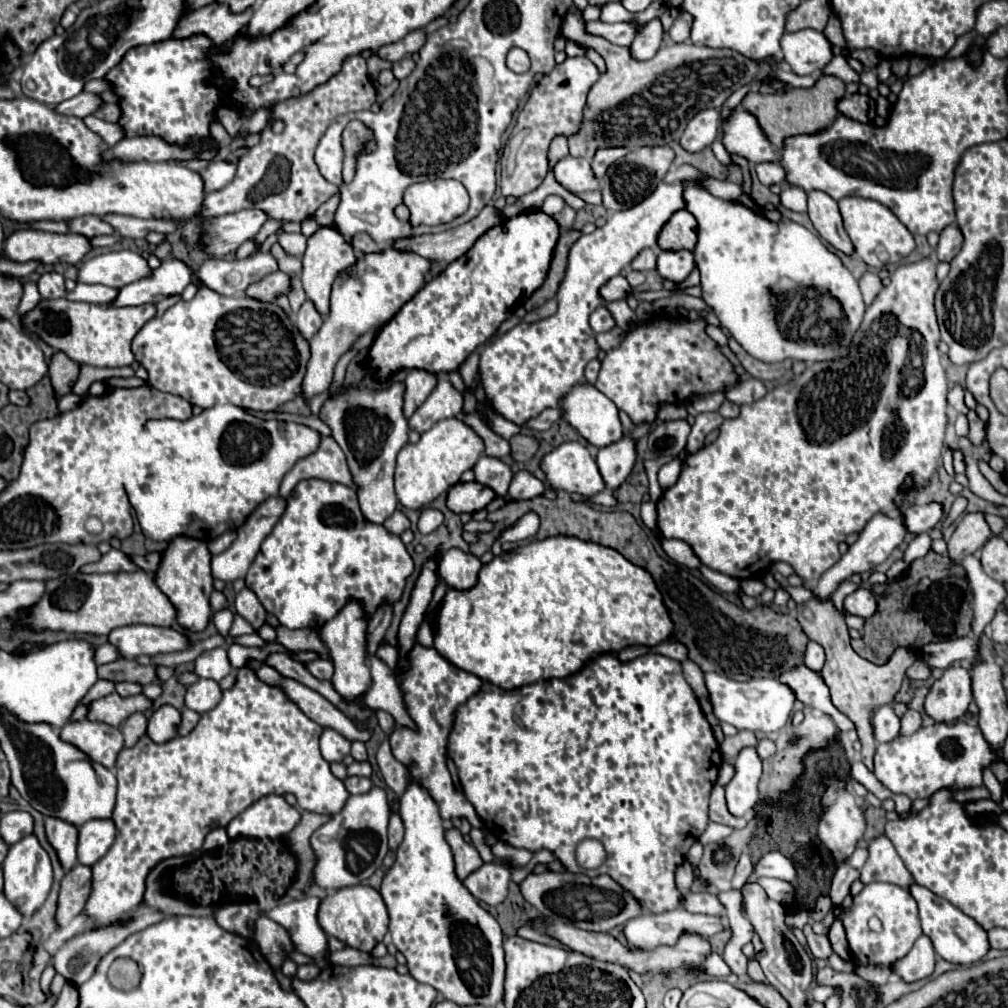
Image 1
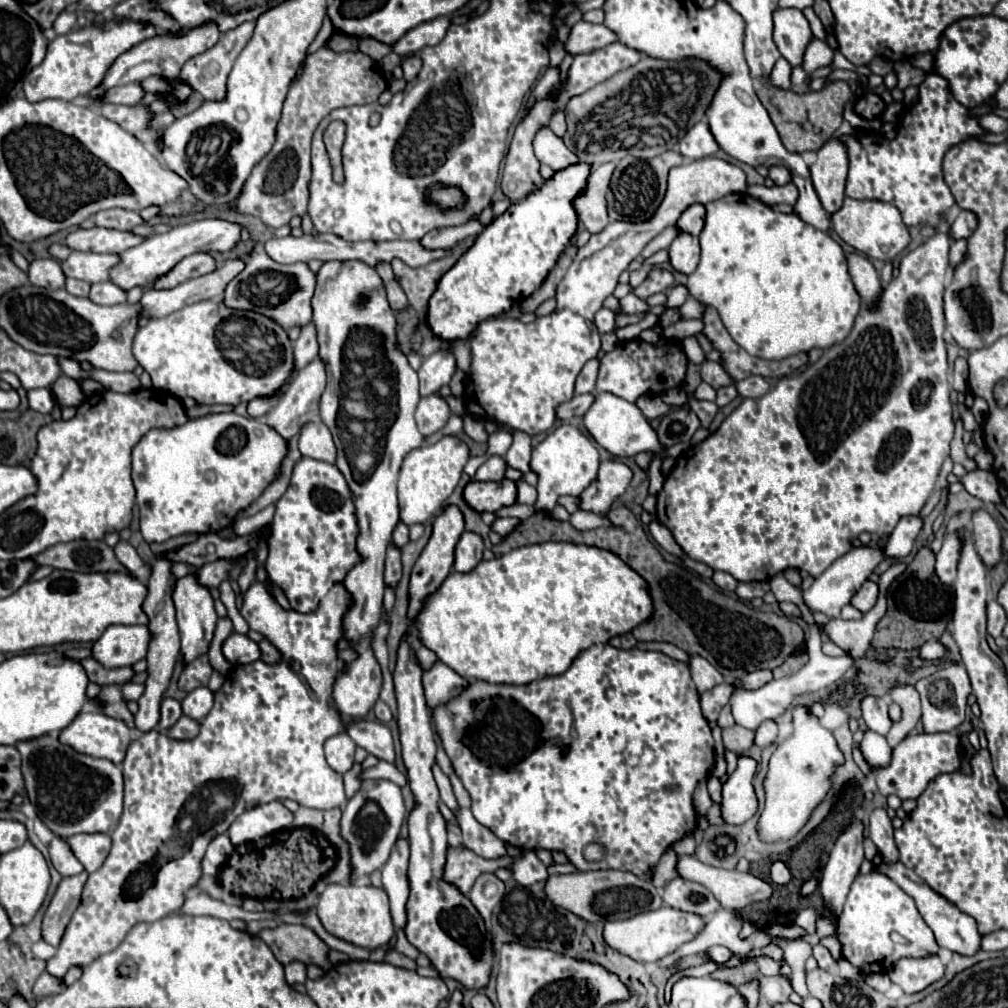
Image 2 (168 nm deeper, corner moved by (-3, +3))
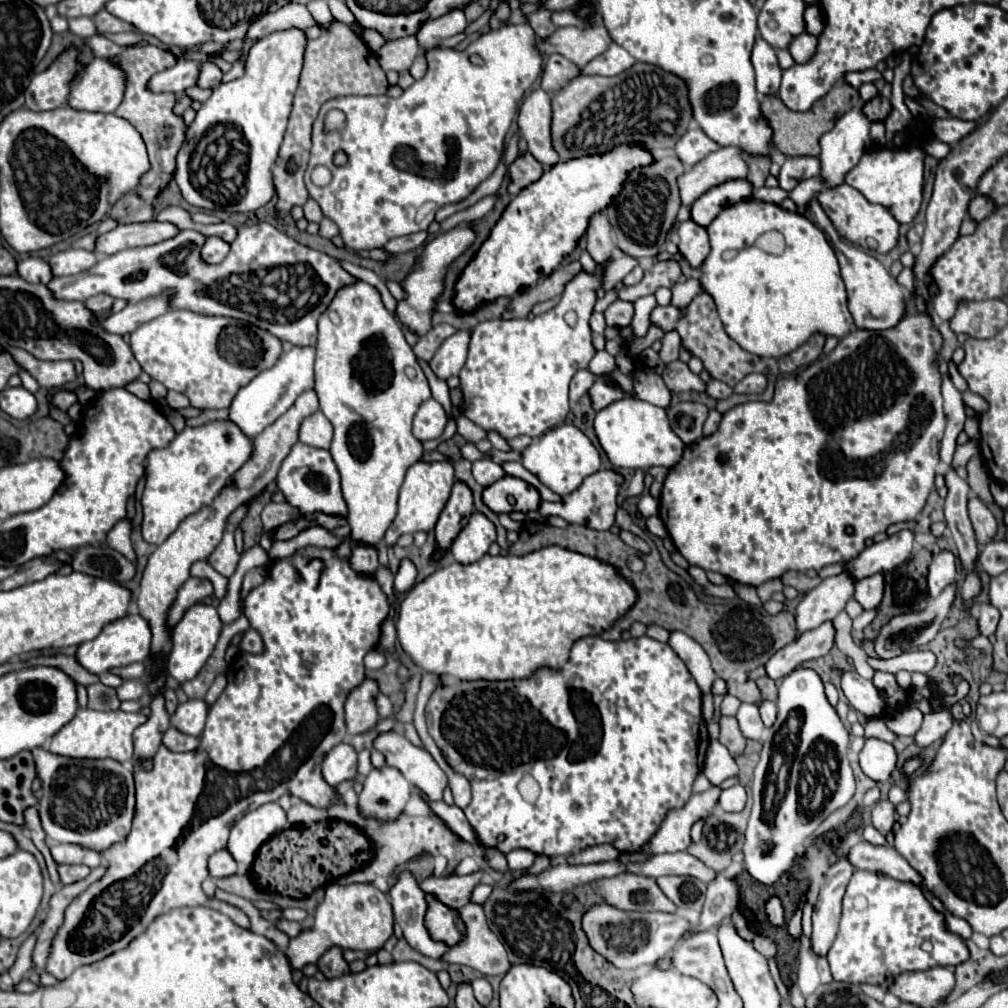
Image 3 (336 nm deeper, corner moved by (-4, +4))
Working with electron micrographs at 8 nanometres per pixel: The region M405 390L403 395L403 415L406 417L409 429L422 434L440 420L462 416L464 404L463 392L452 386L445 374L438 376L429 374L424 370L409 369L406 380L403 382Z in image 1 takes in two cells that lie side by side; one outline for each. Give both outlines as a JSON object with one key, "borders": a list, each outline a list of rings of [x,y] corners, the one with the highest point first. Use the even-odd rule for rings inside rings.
{"borders":[[[[409,369],[406,380],[403,382],[405,387],[403,415],[406,419],[410,419],[418,407],[430,396],[438,379],[439,376],[436,374],[429,374],[424,370]]],[[[445,374],[439,376],[436,387],[410,419],[407,419],[409,429],[422,434],[440,420],[462,416],[464,404],[463,392],[452,386]]]]}

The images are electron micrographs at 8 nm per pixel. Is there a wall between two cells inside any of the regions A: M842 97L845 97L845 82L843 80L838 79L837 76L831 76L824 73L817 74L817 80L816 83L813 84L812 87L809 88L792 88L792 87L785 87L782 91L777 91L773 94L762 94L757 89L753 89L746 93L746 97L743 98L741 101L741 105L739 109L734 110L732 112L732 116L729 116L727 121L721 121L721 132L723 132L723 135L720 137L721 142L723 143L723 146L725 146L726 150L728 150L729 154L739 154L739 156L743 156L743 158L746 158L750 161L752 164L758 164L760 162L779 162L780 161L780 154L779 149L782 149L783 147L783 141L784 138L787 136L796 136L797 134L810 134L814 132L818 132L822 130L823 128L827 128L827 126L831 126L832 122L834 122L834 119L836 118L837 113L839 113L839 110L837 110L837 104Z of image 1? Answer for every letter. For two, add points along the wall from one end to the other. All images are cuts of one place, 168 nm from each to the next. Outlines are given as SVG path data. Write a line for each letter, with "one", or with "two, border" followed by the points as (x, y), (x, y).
A: two, border (740, 108), (745, 109), (754, 116), (761, 132), (778, 149)

